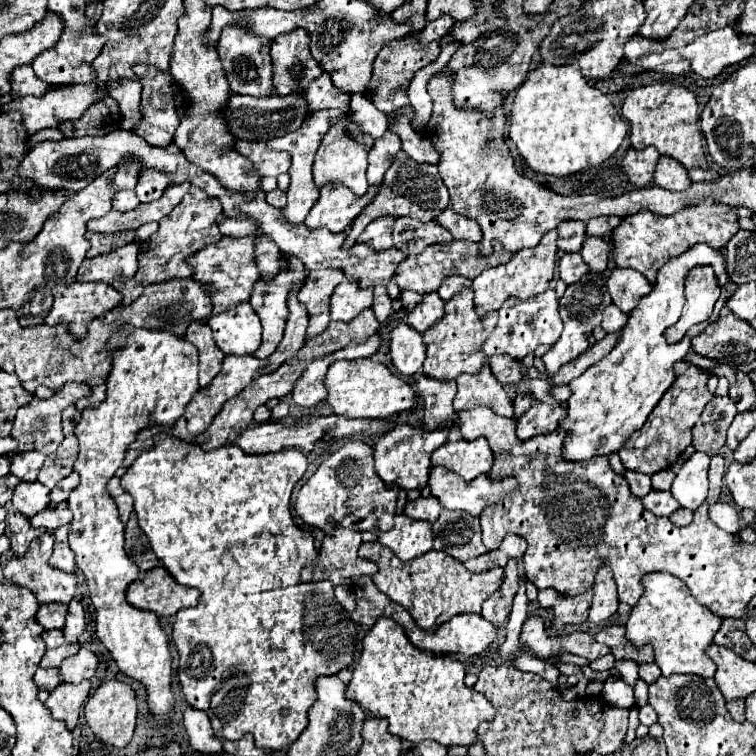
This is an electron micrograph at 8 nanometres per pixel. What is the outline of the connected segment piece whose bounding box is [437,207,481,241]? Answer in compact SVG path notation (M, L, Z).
M447 207L447 211L441 211L437 217L437 223L441 227L445 227L453 239L467 239L467 241L479 241L481 239L481 229L475 221L455 213L451 207Z

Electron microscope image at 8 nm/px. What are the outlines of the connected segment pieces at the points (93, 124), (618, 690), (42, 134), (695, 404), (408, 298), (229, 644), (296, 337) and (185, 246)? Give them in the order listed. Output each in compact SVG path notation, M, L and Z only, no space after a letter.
M111 97L101 99L99 103L91 105L83 119L77 123L61 123L61 131L65 137L83 137L83 135L107 135L119 127L121 115L119 107Z
M611 675L611 677L603 683L601 697L605 697L609 703L613 703L613 707L629 709L629 707L635 705L633 687L631 687L623 677L615 677L615 675Z
M47 128L37 132L36 134L32 135L29 139L27 139L27 147L31 149L31 147L34 147L37 143L41 141L59 141L63 138L63 133L60 131L59 128Z
M687 361L675 363L675 383L667 389L667 395L657 403L655 411L647 417L647 423L627 439L627 443L619 449L619 457L625 465L625 469L641 471L641 473L655 473L661 469L667 469L675 463L679 453L685 451L685 447L691 443L691 429L699 415L703 413L705 405L711 401L711 393L707 391L707 379L709 371L691 365Z
M402 290L400 301L406 310L411 310L419 301L421 301L423 294L415 293L414 291Z
M161 433L155 437L155 445L147 451L141 451L141 455L133 461L133 465L127 469L127 473L121 477L121 487L131 493L135 513L139 517L139 527L149 537L151 549L155 551L161 565L179 581L191 587L197 587L201 591L201 599L195 607L181 609L177 613L177 619L173 623L173 643L179 651L179 683L183 687L185 701L201 709L209 715L213 731L219 739L241 739L245 733L251 733L255 737L257 747L267 749L287 749L307 727L307 711L315 703L315 679L319 675L333 675L343 667L353 665L353 653L357 649L357 637L355 637L355 623L349 617L349 613L343 609L343 605L333 595L333 585L327 581L311 581L303 583L299 581L299 571L309 561L317 557L315 541L309 531L303 531L295 525L289 509L289 499L295 483L303 477L307 469L307 457L299 449L283 449L275 453L261 453L261 455L247 455L237 445L223 445L215 451L203 451L197 443L179 443L179 439Z
M293 287L291 297L287 301L289 305L289 317L287 317L287 327L285 327L285 337L279 343L277 351L271 355L267 367L259 373L271 373L275 371L283 361L287 361L289 357L293 357L305 343L305 329L307 329L307 311L303 307L303 303L297 301L297 291L299 287Z
M191 185L181 199L181 203L175 205L173 211L159 221L159 231L153 233L149 241L139 245L139 271L133 275L133 279L113 283L113 287L123 293L121 303L133 303L143 293L143 289L151 283L159 283L173 277L181 277L181 279L191 277L191 267L185 265L183 261L195 251L203 249L205 245L217 243L221 239L221 231L217 223L217 217L221 213L223 211L219 199L210 197L203 189Z

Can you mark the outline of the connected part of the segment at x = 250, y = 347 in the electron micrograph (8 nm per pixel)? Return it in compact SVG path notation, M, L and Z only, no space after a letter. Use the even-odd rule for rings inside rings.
M239 303L239 307L211 315L207 325L213 329L213 339L225 355L251 355L261 345L261 321L249 303Z

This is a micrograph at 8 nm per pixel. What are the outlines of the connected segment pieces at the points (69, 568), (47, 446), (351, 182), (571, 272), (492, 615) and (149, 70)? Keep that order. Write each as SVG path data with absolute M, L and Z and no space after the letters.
M59 527L55 531L55 551L49 559L49 565L59 569L59 571L67 571L67 573L75 573L75 553L71 551L69 547L69 541L67 541L67 533L69 533L69 527Z
M65 383L53 397L49 399L33 397L27 405L19 407L17 417L13 421L13 431L11 431L11 435L19 441L15 451L41 451L45 455L55 453L59 443L63 441L63 431L61 431L63 409L73 405L79 397L87 397L87 395L91 395L91 387L87 387L85 383Z
M339 117L339 119L331 119L331 127L327 131L327 135L323 137L319 151L315 153L315 163L313 163L313 181L317 187L323 187L327 183L339 183L349 187L355 195L363 197L369 189L367 179L365 179L365 171L367 171L367 153L373 147L373 137L369 133L365 133L355 121Z
M571 253L571 255L563 255L559 259L559 277L571 285L571 283L579 283L581 277L589 271L589 267L583 263L579 253Z
M511 559L511 563L507 563L505 567L505 579L499 587L499 591L495 595L491 595L491 599L487 599L483 603L483 611L481 615L493 623L493 625L503 625L511 613L511 605L513 605L513 597L517 593L517 581L519 581L519 571L517 571L517 561Z
M135 67L141 77L143 97L141 97L141 123L133 129L147 143L155 147L167 147L173 141L173 133L179 127L179 115L175 113L175 103L171 95L173 77L161 73L155 67Z

